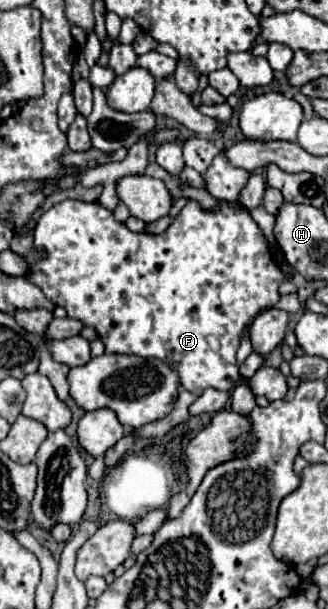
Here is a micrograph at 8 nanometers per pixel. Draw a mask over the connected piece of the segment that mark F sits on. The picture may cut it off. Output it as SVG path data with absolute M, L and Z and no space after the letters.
M67 199L67 201L61 201L61 203L53 205L37 221L37 227L33 231L33 251L39 251L39 249L45 251L45 257L37 259L29 267L27 279L33 285L37 285L51 303L63 307L69 317L79 319L87 327L93 327L97 331L99 339L105 345L105 353L133 353L133 355L139 355L139 357L157 357L157 359L161 359L165 363L171 363L175 369L179 369L179 377L181 377L183 389L187 389L187 391L191 391L195 395L201 395L209 387L219 389L219 391L231 391L235 387L235 383L239 381L239 369L237 369L237 363L235 363L235 353L239 349L241 337L245 333L249 333L249 325L251 325L253 317L257 317L257 313L261 309L275 307L279 303L279 297L281 297L279 295L279 285L283 281L283 273L273 263L267 239L261 233L261 229L257 227L257 223L243 209L235 211L235 209L223 207L219 211L203 211L199 207L199 203L193 201L193 199L189 199L189 203L183 207L183 211L175 217L175 223L161 235L129 231L123 223L119 223L113 217L113 211L105 209L99 201L87 203L87 201Z

